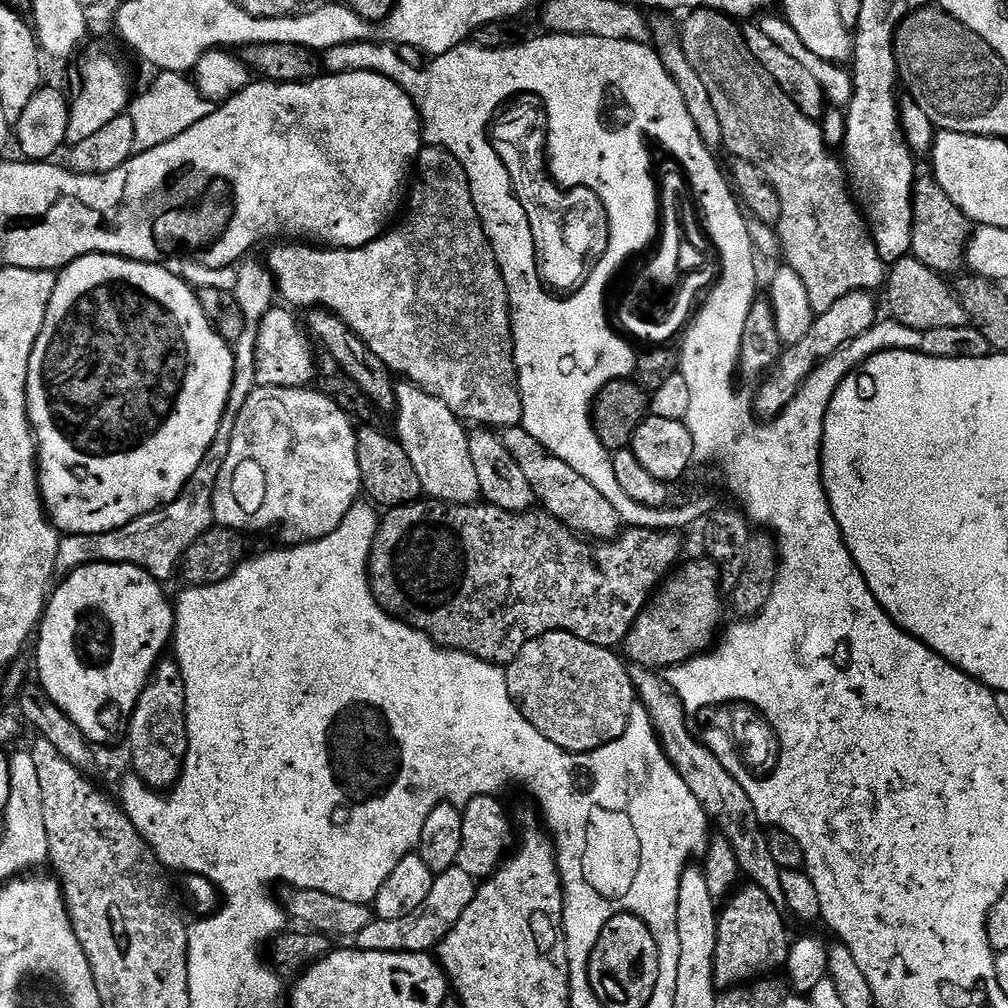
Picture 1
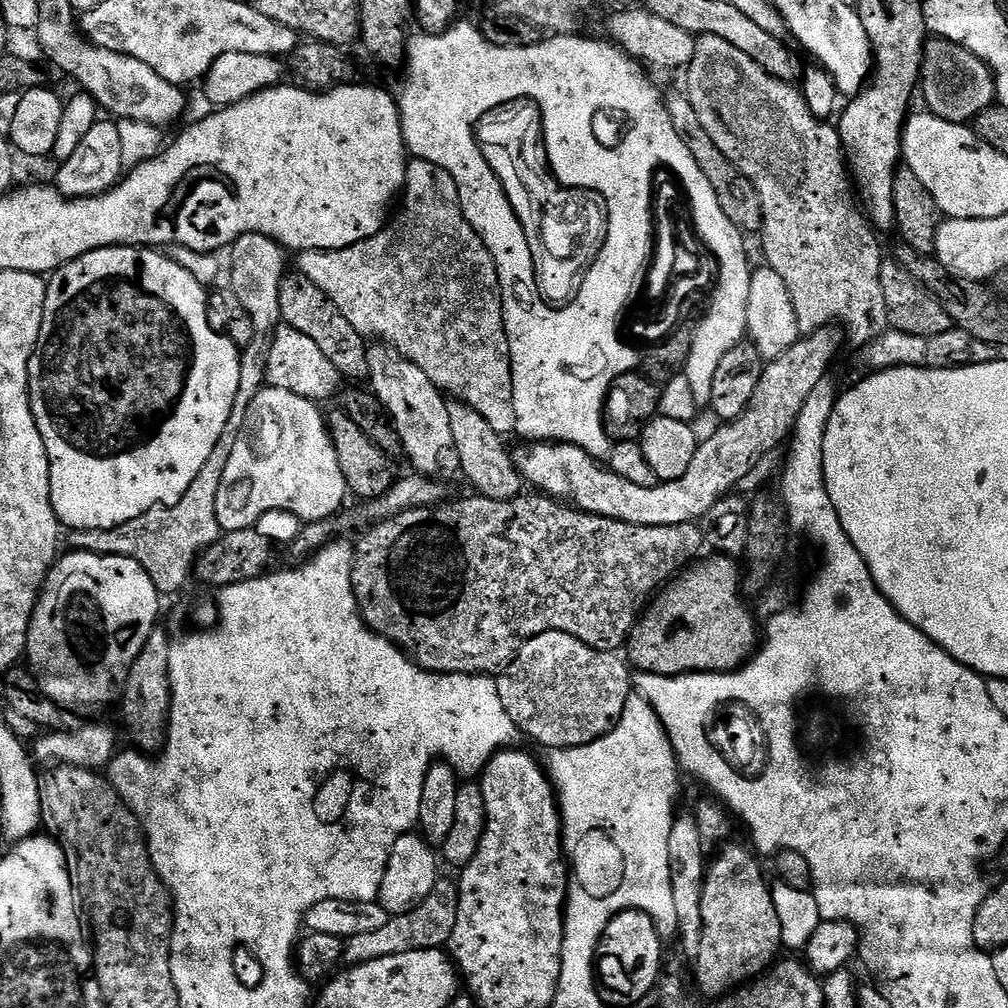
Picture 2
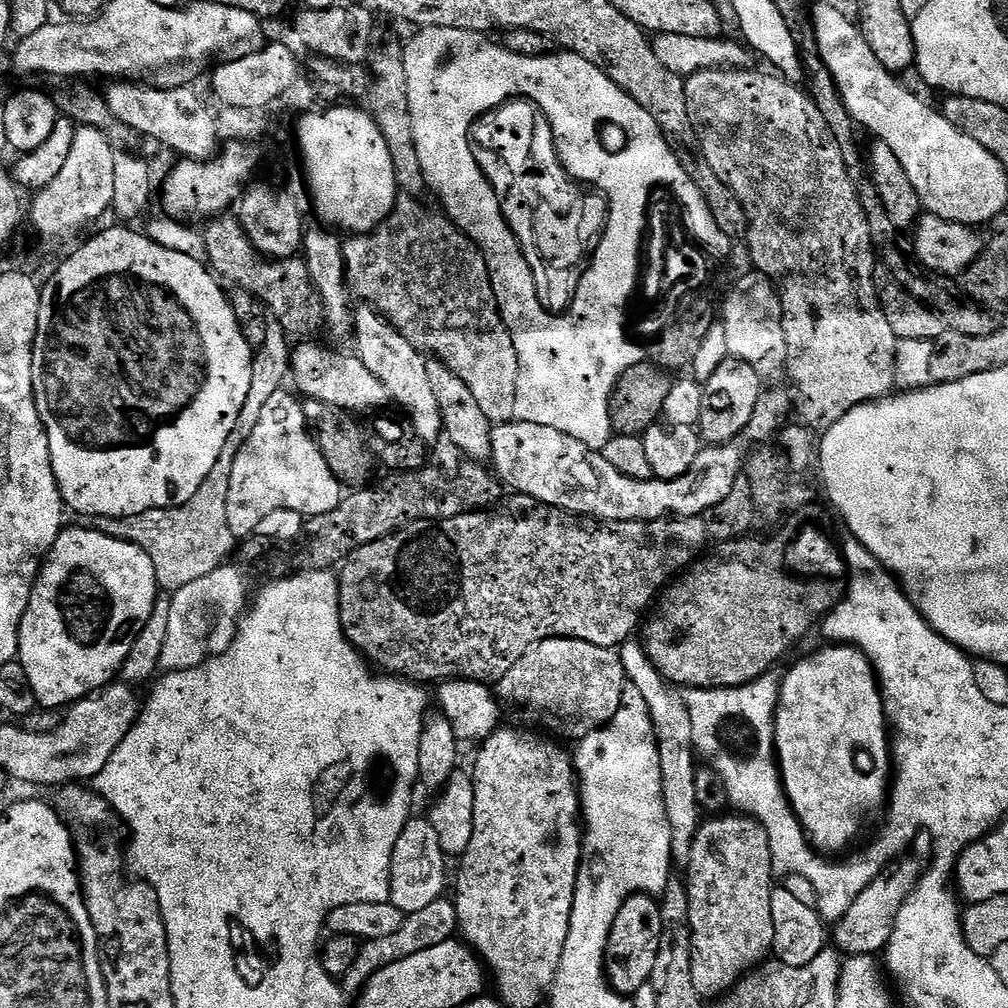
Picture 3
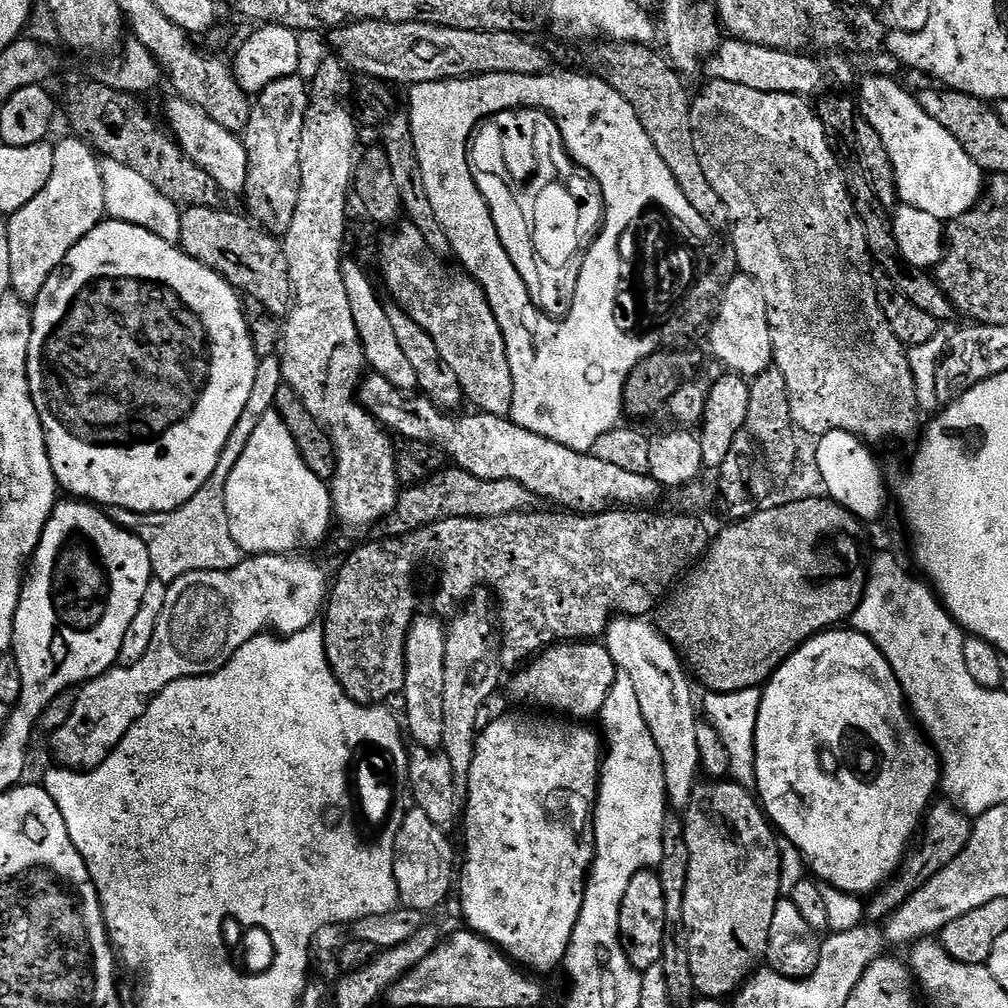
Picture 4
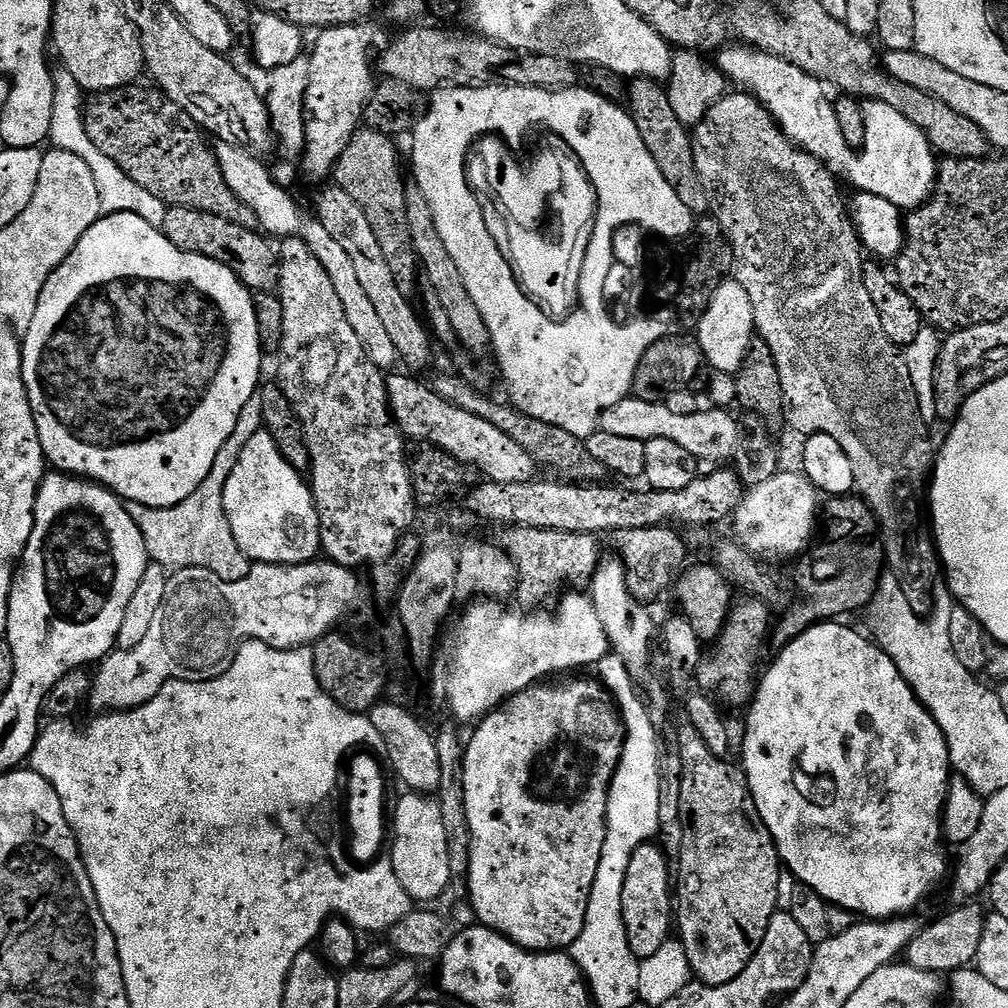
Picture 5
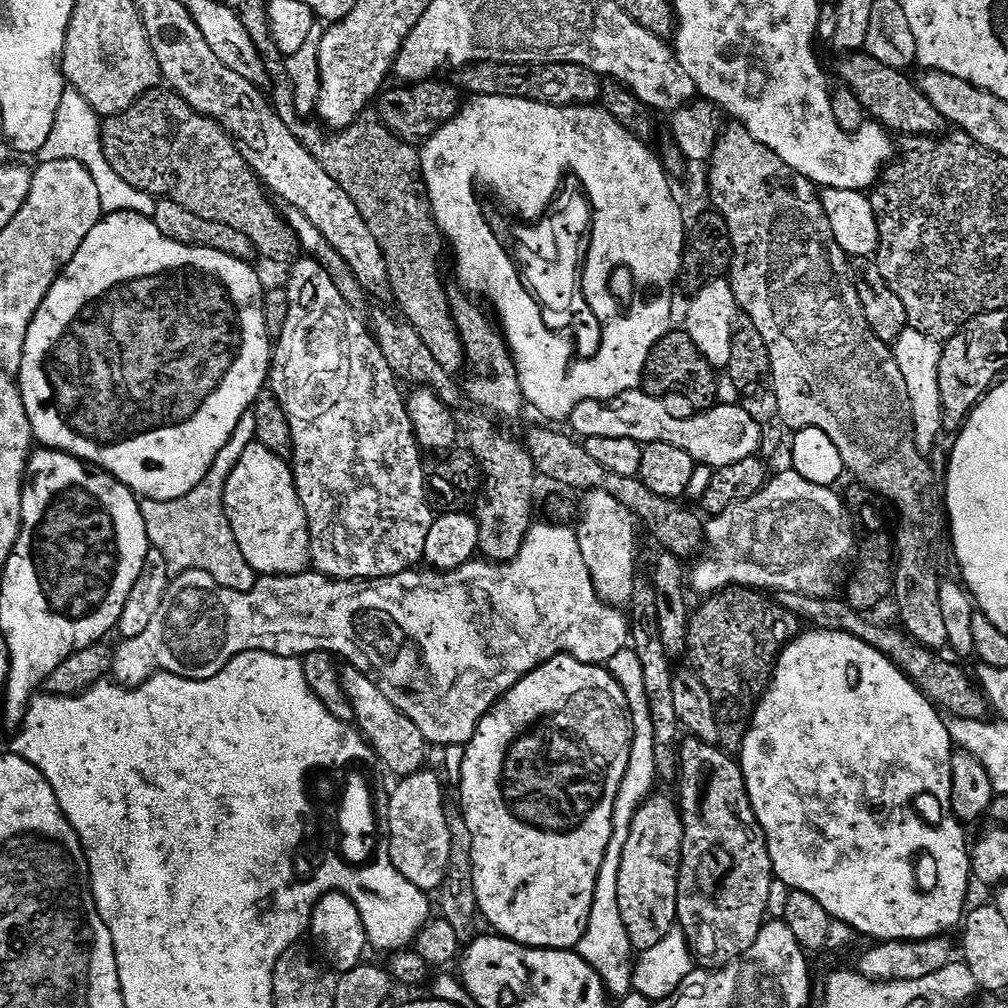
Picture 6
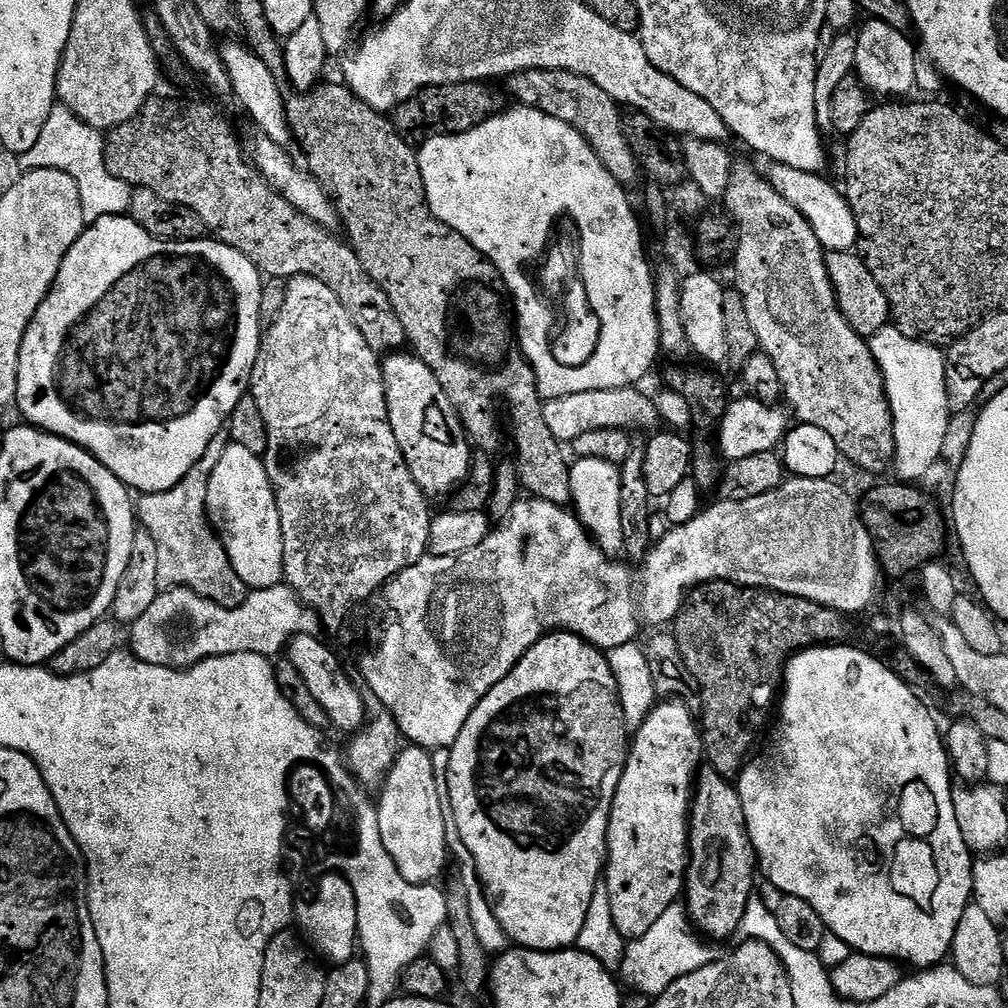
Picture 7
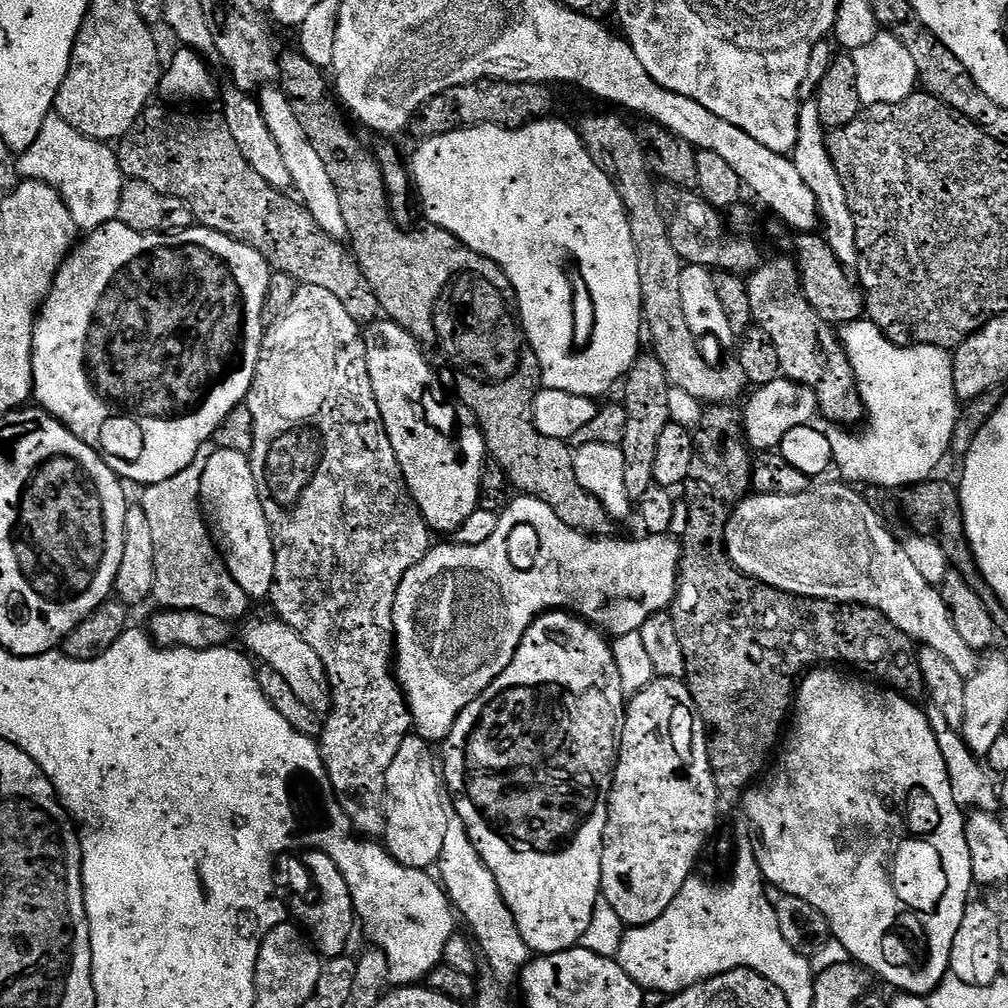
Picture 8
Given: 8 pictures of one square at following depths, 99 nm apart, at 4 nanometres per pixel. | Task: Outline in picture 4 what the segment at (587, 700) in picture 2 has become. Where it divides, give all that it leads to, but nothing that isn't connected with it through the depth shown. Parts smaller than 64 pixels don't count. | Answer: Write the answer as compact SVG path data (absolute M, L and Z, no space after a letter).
M564 642L541 651L531 663L521 667L509 684L507 681L506 690L508 686L509 694L520 704L533 704L536 710L553 708L556 711L553 713L563 714L576 722L588 722L591 716L592 719L599 717L617 671L603 643Z

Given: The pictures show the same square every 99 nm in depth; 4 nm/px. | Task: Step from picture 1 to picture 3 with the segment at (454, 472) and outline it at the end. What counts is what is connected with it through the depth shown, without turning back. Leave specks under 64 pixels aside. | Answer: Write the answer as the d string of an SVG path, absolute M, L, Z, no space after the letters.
M367 306L355 309L355 340L354 355L364 363L366 370L370 370L370 374L374 374L374 378L378 378L378 382L382 382L388 391L389 401L393 405L397 404L408 415L407 423L411 431L416 432L425 444L435 445L435 440L441 439L444 423L438 410L438 397L432 393L426 374L428 360L410 342L406 342L402 334L398 334L396 327L386 317Z

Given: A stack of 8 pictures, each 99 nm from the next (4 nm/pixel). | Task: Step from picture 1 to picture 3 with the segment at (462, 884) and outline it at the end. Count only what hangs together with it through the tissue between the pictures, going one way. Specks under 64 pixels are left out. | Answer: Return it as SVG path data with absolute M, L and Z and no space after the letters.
M441 898L430 902L417 912L409 912L405 915L402 927L396 933L388 935L387 938L374 938L361 943L358 950L358 959L350 966L350 971L344 975L342 987L344 995L355 998L360 995L370 982L370 978L378 970L390 966L394 962L402 962L402 958L411 958L421 950L430 950L430 946L442 946L442 942L453 939L458 932L458 914L456 905L451 899Z

